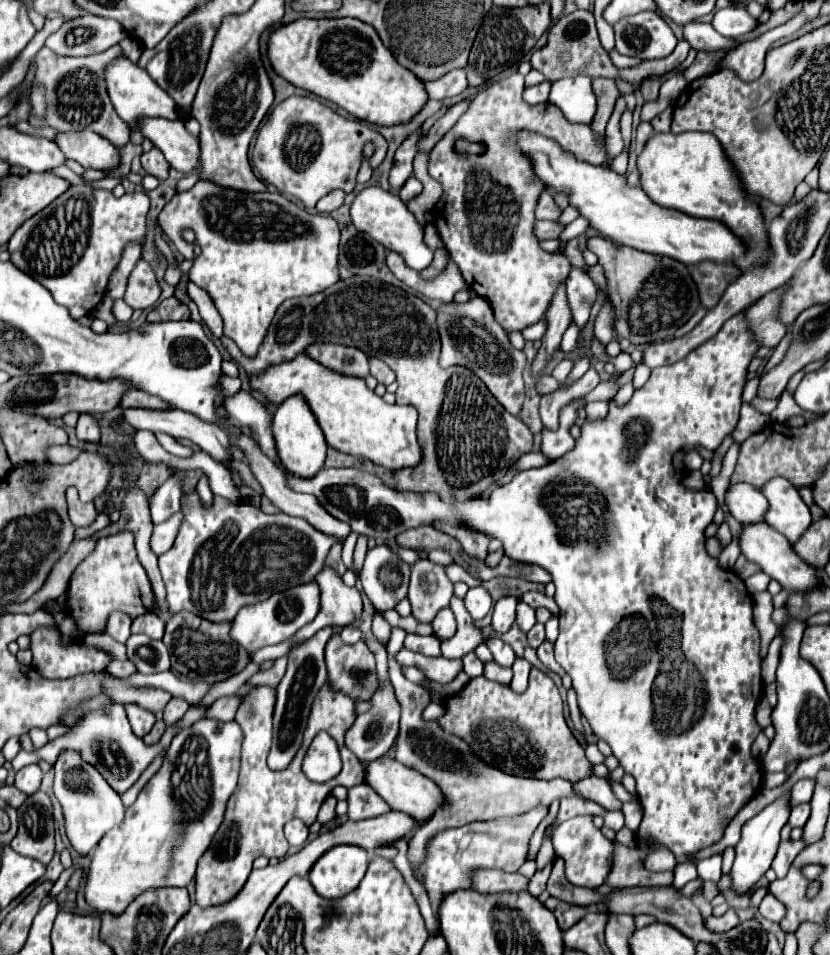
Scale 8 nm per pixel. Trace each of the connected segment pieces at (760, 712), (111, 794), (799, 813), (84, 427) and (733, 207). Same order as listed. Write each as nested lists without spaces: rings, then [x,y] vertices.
[[[765,697],[762,698],[758,702],[755,711],[756,721],[762,729],[772,724],[771,713],[772,713],[772,708],[769,705],[767,699]]]
[[[64,749],[54,769],[56,769],[54,795],[64,807],[66,835],[78,853],[88,855],[98,845],[100,837],[108,833],[108,829],[116,827],[120,819],[124,819],[124,805],[120,801],[120,795],[106,783],[106,779],[98,773],[98,769],[80,757],[80,751]]]
[[[804,803],[804,805],[798,805],[796,809],[792,809],[790,813],[790,819],[788,819],[788,825],[790,827],[804,827],[806,821],[810,817],[810,805]]]
[[[82,413],[78,417],[78,425],[76,425],[76,435],[82,441],[100,441],[100,427],[98,427],[98,419],[94,415]]]
[[[684,131],[684,133],[654,133],[638,155],[640,187],[658,205],[684,211],[688,215],[718,219],[732,225],[740,237],[752,237],[752,253],[740,261],[740,269],[746,271],[752,265],[762,263],[768,257],[768,241],[764,241],[764,219],[758,205],[744,197],[742,185],[720,141],[712,133]]]

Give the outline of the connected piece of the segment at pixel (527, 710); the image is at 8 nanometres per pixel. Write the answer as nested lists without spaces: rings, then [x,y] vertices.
[[[536,667],[530,671],[530,683],[524,693],[516,693],[510,685],[494,683],[486,677],[470,679],[458,695],[444,701],[444,715],[436,721],[446,733],[464,739],[474,757],[508,775],[564,777],[568,781],[592,775],[592,763],[564,719],[558,687]]]

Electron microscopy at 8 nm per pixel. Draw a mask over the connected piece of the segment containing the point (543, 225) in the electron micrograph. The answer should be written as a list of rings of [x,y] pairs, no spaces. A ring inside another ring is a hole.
[[[536,221],[536,235],[540,239],[558,239],[564,231],[564,225],[558,221]]]

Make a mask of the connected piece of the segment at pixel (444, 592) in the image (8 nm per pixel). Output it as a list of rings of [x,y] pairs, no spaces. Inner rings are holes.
[[[428,559],[414,563],[408,599],[412,603],[412,615],[420,623],[430,623],[452,599],[452,581],[446,577],[444,567],[430,563]]]

